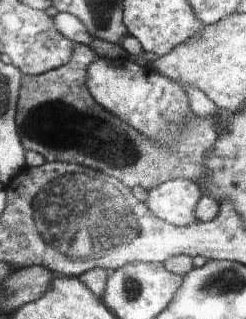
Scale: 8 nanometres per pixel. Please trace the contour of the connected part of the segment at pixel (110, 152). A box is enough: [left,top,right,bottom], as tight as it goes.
[17,44,219,190]

